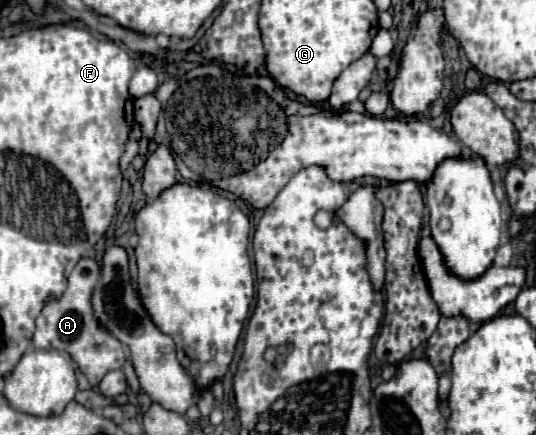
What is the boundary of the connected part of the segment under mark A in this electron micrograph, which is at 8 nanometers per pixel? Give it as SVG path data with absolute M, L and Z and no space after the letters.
M81 259L69 275L65 293L59 299L49 297L45 301L33 335L33 345L37 349L55 349L69 353L83 375L89 379L91 387L97 387L107 371L119 369L125 363L123 343L109 335L109 331L105 331L101 323L93 319L93 305L89 303L89 295L93 295L93 283L97 283L97 275L101 275L101 265L95 259Z

